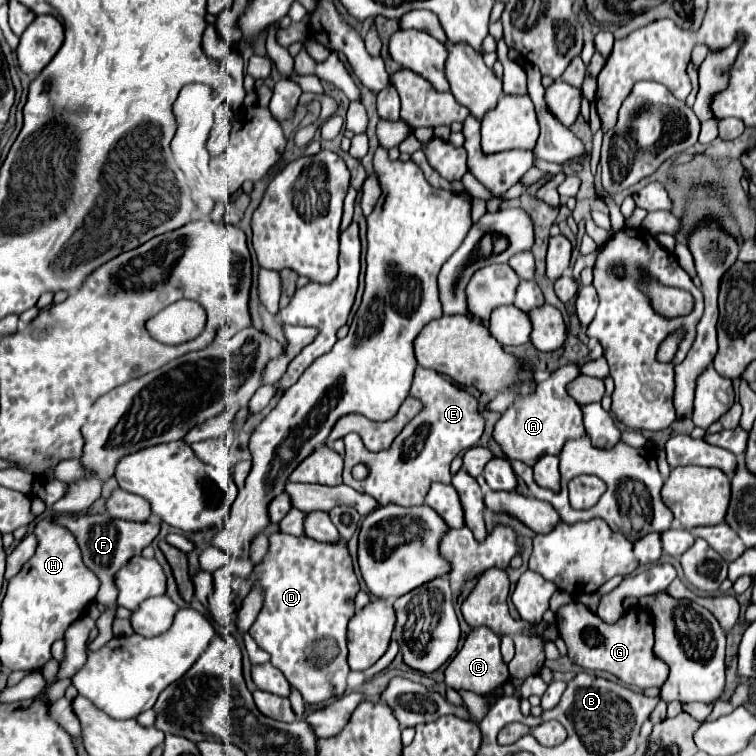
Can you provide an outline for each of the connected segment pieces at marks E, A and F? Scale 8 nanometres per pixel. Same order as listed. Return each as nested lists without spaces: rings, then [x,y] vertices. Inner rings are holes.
[[[417,366],[409,396],[421,400],[423,408],[419,416],[415,416],[401,430],[401,434],[395,438],[389,450],[369,452],[357,434],[347,434],[343,438],[345,440],[343,484],[375,496],[375,500],[379,500],[381,506],[387,504],[397,504],[405,508],[421,506],[431,482],[445,482],[445,484],[451,482],[449,474],[451,460],[461,450],[475,446],[485,428],[485,418],[479,410],[479,400],[435,370]],[[359,462],[369,466],[369,476],[365,480],[355,480],[351,476],[351,468]]]
[[[569,362],[564,367],[551,372],[551,376],[543,382],[537,382],[535,392],[521,394],[497,420],[493,428],[493,440],[501,446],[503,454],[509,460],[521,460],[527,466],[533,466],[543,454],[559,454],[565,440],[583,436],[583,418],[579,412],[579,404],[567,394],[566,385],[581,373],[578,362]]]
[[[57,514],[55,518],[57,518],[57,522],[61,526],[69,528],[71,534],[77,538],[77,544],[79,544],[79,548],[83,552],[83,562],[101,580],[101,588],[99,588],[95,600],[105,604],[105,612],[97,620],[99,636],[89,646],[89,650],[99,650],[113,636],[111,624],[115,620],[115,610],[117,610],[117,588],[113,584],[113,576],[123,564],[127,564],[127,560],[131,560],[131,556],[141,554],[141,550],[153,542],[153,538],[159,534],[159,524],[151,522],[151,520],[147,520],[147,522],[117,520],[117,518],[107,516],[107,514],[103,514],[103,516],[101,514],[95,514],[95,516],[85,516],[85,514],[81,514],[81,516],[59,516]]]

